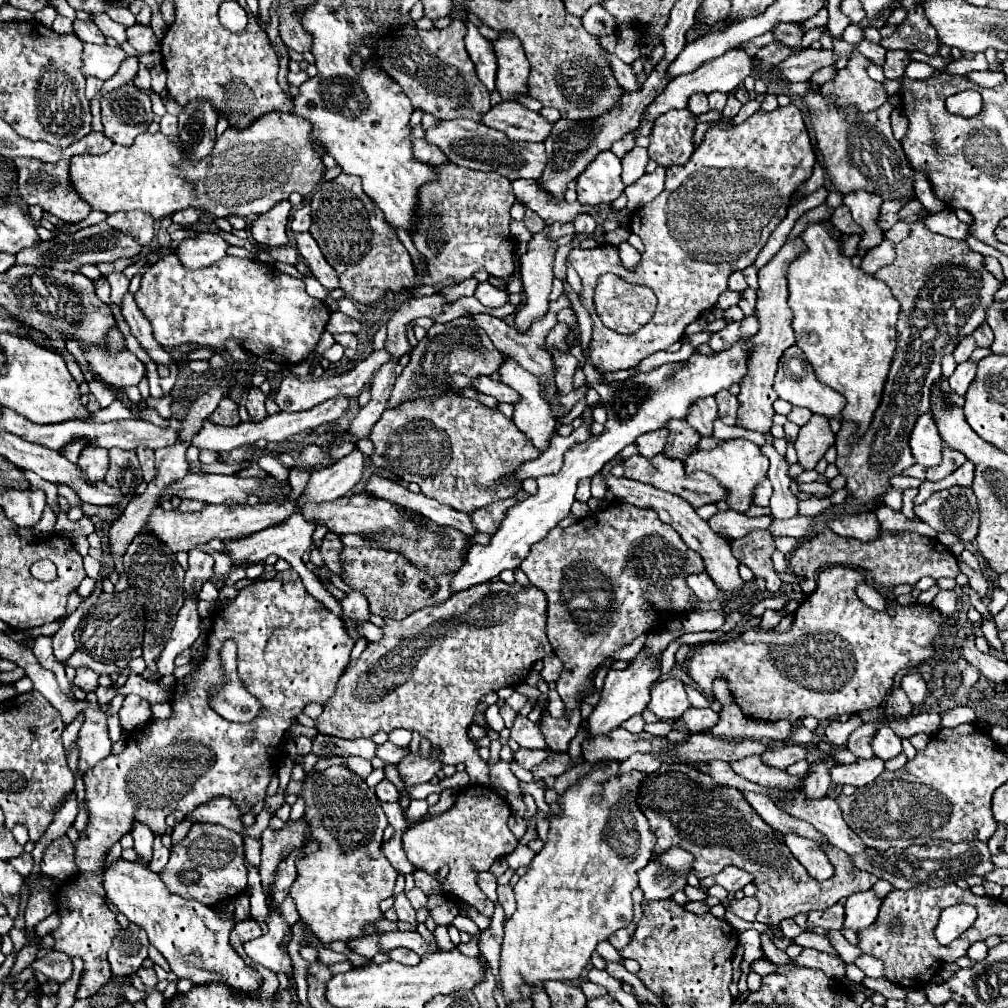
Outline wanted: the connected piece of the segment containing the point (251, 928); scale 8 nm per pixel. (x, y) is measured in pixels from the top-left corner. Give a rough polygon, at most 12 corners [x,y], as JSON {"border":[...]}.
{"border":[[253,918],[237,922],[229,938],[249,966],[255,966],[243,952],[243,942],[261,936]]}

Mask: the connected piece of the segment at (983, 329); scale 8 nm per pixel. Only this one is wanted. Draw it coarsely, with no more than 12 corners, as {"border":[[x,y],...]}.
{"border":[[981,324],[973,338],[979,348],[991,348],[993,332],[987,324]]}

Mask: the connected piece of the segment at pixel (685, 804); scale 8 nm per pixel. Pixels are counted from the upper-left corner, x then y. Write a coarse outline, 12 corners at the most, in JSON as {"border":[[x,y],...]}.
{"border":[[687,764],[647,774],[653,856],[699,878],[753,874],[757,922],[825,910],[877,878],[827,844],[815,882],[733,786]]}

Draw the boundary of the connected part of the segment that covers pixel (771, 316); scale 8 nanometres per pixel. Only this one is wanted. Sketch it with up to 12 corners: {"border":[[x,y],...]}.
{"border":[[787,238],[759,270],[759,332],[741,382],[737,424],[769,432],[779,356],[795,344],[787,268]]}

